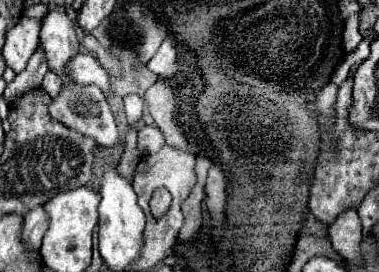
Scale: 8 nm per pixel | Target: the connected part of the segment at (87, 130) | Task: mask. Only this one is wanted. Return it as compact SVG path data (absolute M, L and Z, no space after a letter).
M79 84L63 86L59 96L55 100L51 100L49 114L51 114L51 118L63 122L65 126L69 126L81 134L91 134L105 148L117 148L117 144L119 144L119 132L115 126L115 118L109 110L107 100L103 98L103 94L97 86L79 86Z

